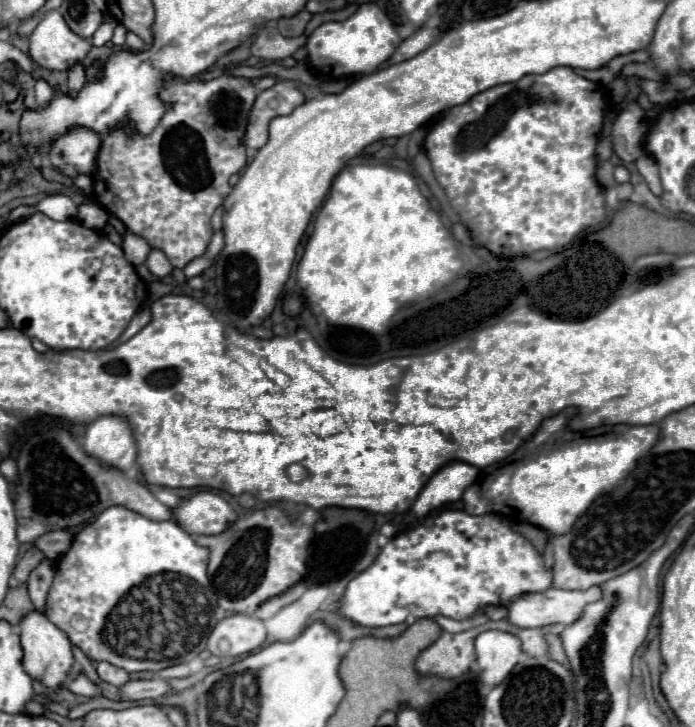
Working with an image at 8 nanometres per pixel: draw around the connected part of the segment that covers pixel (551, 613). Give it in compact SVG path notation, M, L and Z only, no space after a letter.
M594 586L586 592L566 592L566 590L558 590L558 588L548 588L544 592L522 594L506 606L506 610L508 610L506 620L518 628L540 628L540 626L548 626L548 624L572 624L582 614L584 604L598 600L598 596L600 596L598 586Z

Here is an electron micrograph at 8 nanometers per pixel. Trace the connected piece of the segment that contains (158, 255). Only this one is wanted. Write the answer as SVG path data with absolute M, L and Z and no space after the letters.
M152 250L152 252L148 254L146 268L148 268L156 278L166 278L166 276L172 272L170 260L164 256L164 252L158 252L158 250Z

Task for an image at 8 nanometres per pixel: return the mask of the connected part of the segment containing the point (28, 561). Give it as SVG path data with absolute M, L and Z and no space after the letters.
M30 548L18 562L18 566L14 568L14 576L16 580L26 580L26 576L44 560L44 554L38 548Z

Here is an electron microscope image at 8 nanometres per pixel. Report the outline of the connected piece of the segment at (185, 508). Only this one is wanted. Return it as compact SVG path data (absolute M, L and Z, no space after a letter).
M196 492L192 498L174 508L174 520L194 534L220 534L232 522L236 522L236 512L218 494Z

